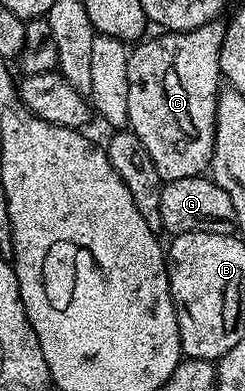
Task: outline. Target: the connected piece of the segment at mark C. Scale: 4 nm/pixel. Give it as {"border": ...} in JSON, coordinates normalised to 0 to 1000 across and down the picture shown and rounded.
{"border":[[[886,46],[771,82],[673,79],[653,87],[669,92],[559,110],[522,136],[522,327],[567,353],[580,373],[596,373],[612,404],[629,404],[657,463],[776,455],[853,437],[865,386],[882,381],[882,251],[906,233],[898,130],[918,69],[918,54]]]}

